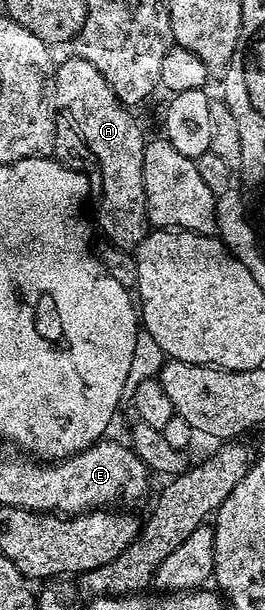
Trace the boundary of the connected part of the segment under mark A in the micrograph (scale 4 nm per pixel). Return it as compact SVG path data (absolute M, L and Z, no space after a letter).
M72 55L70 59L54 69L55 104L62 123L75 128L91 155L87 160L92 168L89 192L100 205L95 220L109 243L119 248L138 249L149 231L143 181L145 135L131 117L132 109L113 94L109 82L80 56Z

